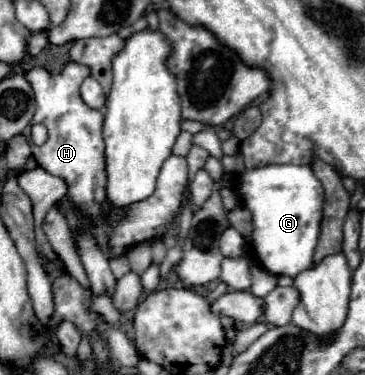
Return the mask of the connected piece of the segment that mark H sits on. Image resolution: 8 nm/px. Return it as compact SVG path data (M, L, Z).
M67 62L59 74L51 74L45 68L35 66L25 76L35 92L37 102L31 126L43 124L49 130L49 138L43 146L31 144L35 160L47 172L61 176L69 184L69 196L73 202L81 206L87 216L101 222L101 212L109 208L109 202L105 200L105 146L101 134L103 114L99 110L85 108L85 102L79 94L83 80L89 76L89 68Z

